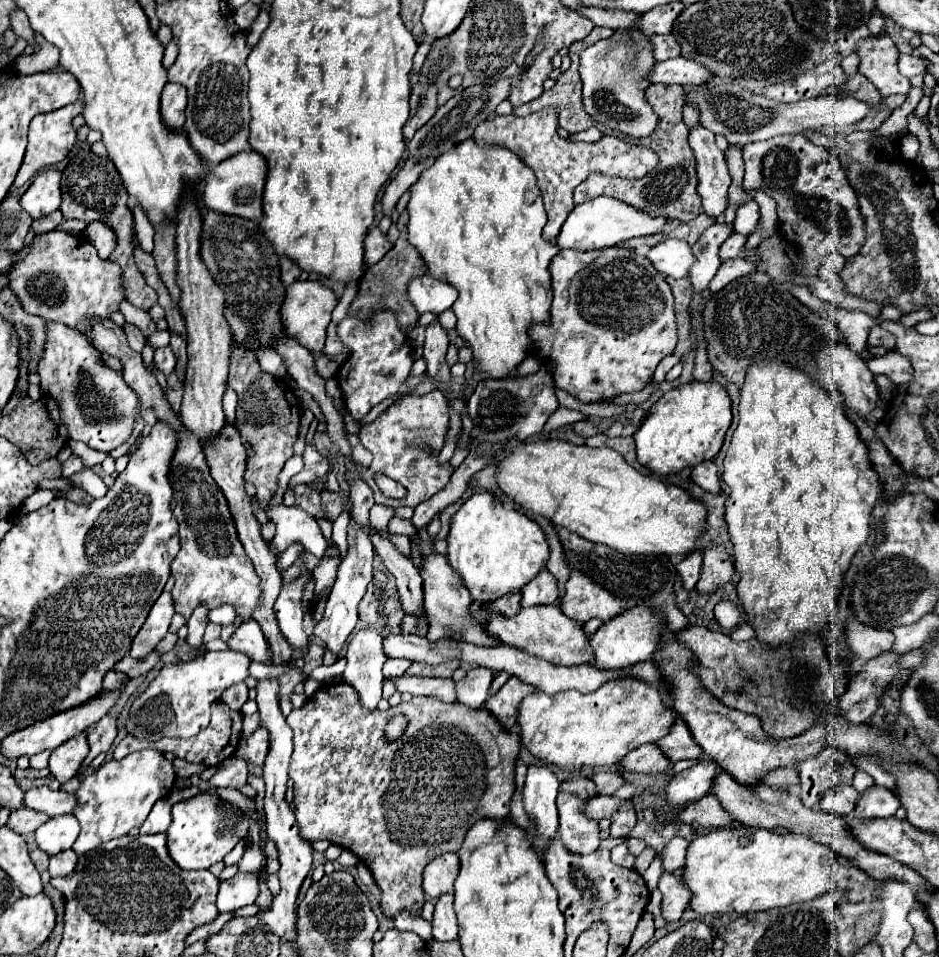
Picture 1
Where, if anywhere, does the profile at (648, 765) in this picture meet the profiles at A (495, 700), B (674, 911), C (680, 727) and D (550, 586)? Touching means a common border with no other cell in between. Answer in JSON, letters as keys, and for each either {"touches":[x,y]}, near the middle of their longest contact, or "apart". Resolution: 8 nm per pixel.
{"A":"apart","B":"apart","C":{"touches":[662,752]},"D":"apart"}

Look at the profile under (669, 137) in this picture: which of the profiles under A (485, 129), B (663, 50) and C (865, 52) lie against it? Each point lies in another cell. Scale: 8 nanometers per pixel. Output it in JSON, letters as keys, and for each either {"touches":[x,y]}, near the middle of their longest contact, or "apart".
{"A":{"touches":[615,175]},"B":"apart","C":"apart"}

